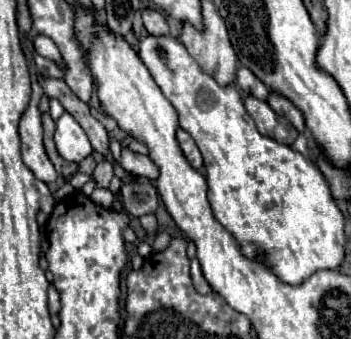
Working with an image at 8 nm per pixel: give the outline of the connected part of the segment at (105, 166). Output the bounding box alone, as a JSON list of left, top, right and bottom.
[93,158,113,188]

